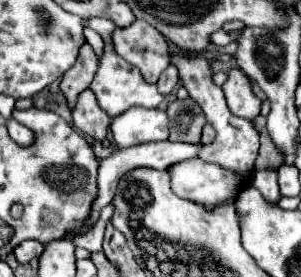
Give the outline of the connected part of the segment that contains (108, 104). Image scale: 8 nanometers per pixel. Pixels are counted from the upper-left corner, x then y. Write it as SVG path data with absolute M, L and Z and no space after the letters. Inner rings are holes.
M95 17L89 19L89 27L93 27L105 41L107 45L107 57L99 61L99 71L91 83L91 91L95 93L99 107L109 115L109 117L117 117L121 113L125 113L129 107L139 105L139 107L157 107L163 101L163 95L157 91L157 85L147 83L143 79L143 75L139 75L139 69L133 67L131 63L127 63L125 59L121 59L115 49L113 49L113 31L115 31L115 23L111 23L111 19L103 19L103 17Z

